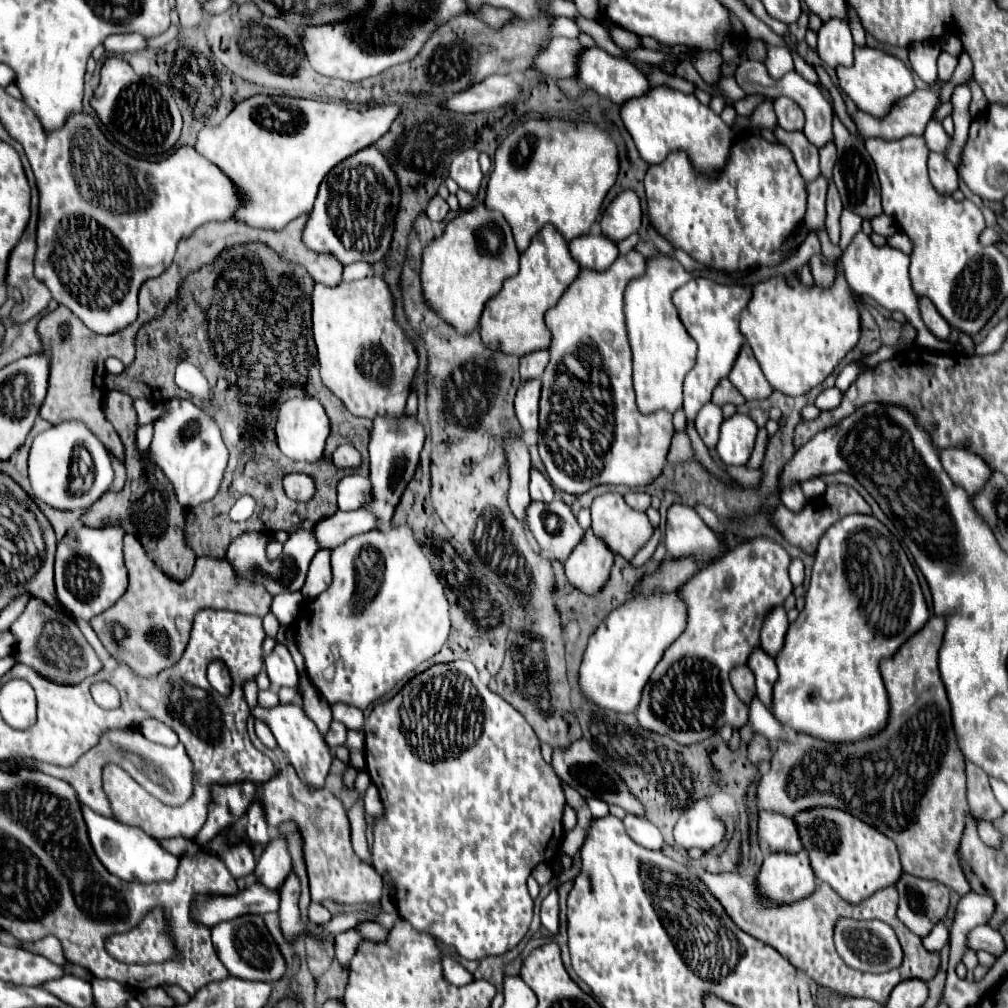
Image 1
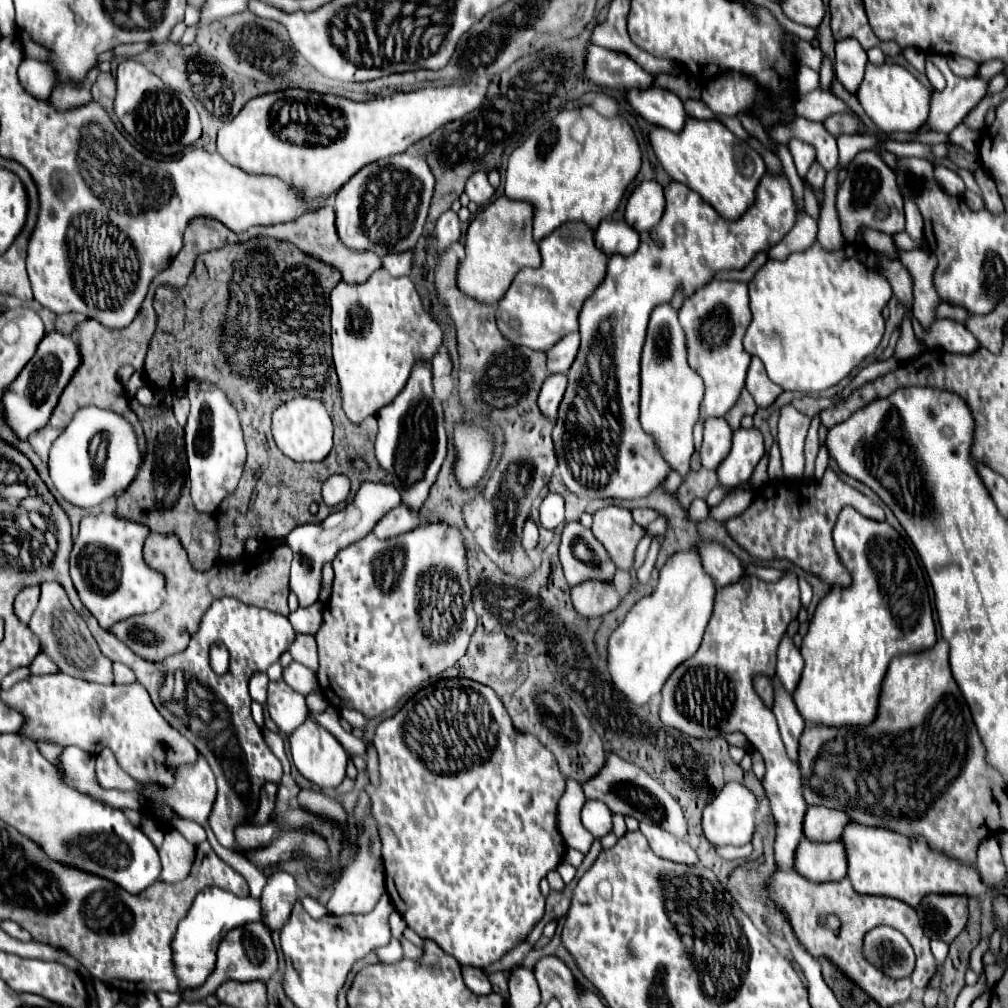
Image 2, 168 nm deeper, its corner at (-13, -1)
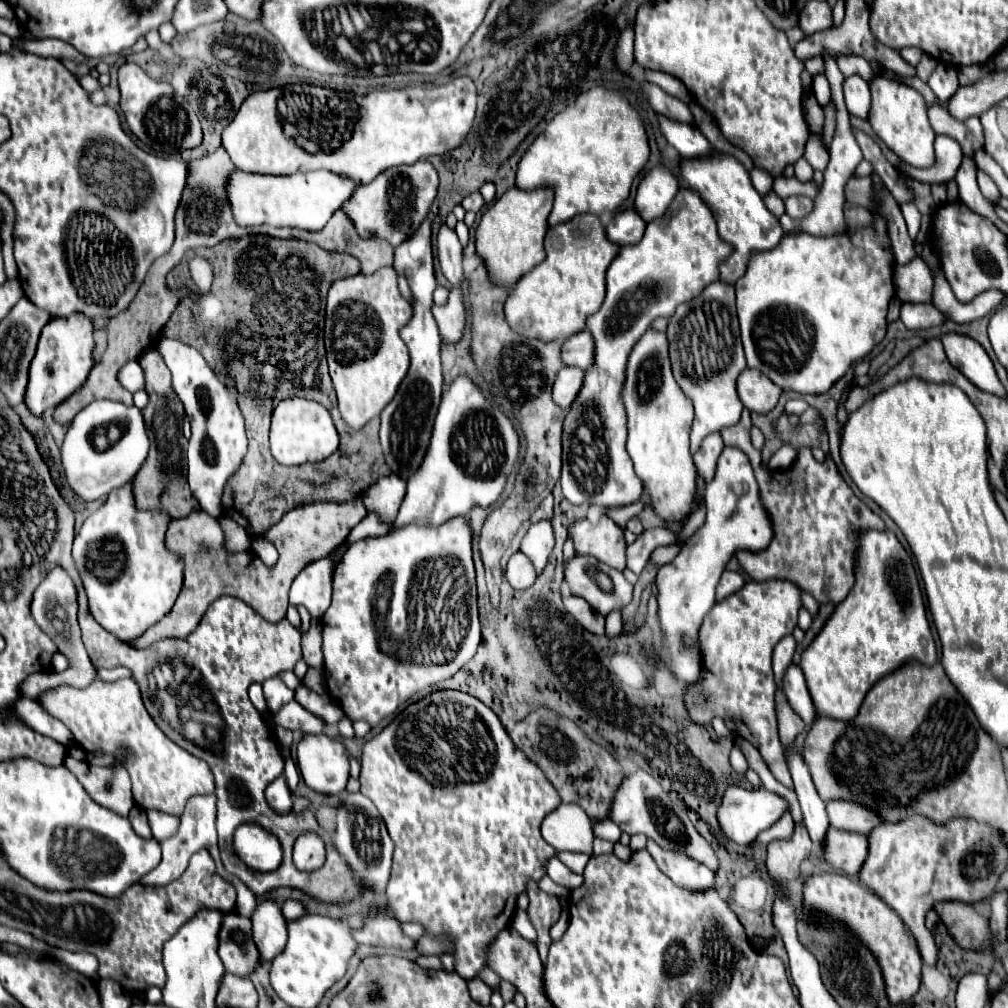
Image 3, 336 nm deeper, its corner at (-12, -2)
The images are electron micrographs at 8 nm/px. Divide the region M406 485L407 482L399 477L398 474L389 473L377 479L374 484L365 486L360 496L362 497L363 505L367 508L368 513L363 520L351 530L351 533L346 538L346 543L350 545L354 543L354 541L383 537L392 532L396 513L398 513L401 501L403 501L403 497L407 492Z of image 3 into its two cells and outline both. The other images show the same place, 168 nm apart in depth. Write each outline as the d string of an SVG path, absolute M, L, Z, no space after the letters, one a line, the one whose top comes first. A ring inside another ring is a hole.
M389 473L377 479L374 484L365 486L360 496L362 497L363 505L368 511L375 511L378 516L385 521L394 521L396 513L398 513L401 501L406 494L407 482L398 474Z
M368 511L363 520L351 530L346 538L346 543L350 545L361 539L387 536L393 531L393 525L394 521L382 520L375 511Z

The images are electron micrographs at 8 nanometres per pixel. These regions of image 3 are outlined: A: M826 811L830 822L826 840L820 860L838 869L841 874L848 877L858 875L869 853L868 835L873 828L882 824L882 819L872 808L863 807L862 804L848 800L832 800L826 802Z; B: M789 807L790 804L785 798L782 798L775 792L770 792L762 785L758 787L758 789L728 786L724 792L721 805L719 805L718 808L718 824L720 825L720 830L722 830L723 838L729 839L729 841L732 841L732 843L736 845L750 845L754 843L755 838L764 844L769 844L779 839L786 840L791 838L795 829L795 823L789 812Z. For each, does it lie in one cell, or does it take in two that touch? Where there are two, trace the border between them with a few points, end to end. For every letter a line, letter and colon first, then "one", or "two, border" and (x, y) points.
A: two, border (830, 827), (849, 831), (867, 835)
B: two, border (788, 812), (786, 811), (772, 825), (761, 831), (757, 837)

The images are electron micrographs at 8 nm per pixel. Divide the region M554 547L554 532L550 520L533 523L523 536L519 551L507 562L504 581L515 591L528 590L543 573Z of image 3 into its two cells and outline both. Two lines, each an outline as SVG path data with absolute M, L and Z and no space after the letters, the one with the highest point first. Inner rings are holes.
M540 520L540 522L533 523L527 531L527 534L523 536L523 540L521 540L521 544L519 544L519 552L522 555L527 556L531 565L536 572L536 577L543 573L543 570L546 567L550 554L552 554L552 550L554 547L554 532L552 528L552 522L550 520Z
M516 551L507 562L504 581L515 591L528 590L536 579L536 572L529 558Z

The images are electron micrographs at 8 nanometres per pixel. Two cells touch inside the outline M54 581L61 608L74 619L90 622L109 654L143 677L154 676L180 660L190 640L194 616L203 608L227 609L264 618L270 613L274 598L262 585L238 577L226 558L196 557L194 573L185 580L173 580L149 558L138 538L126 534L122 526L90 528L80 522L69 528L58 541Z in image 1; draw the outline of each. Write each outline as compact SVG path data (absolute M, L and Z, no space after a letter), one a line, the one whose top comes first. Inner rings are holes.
M78 522L58 541L54 556L57 598L61 608L74 619L90 622L126 594L129 579L124 563L125 536L122 526L90 528Z
M129 533L124 537L124 563L128 570L129 579L126 594L123 594L114 606L110 606L99 616L91 619L90 625L109 654L116 660L125 663L139 676L154 676L162 670L174 666L180 660L190 640L194 616L203 608L227 609L230 612L261 618L264 618L271 611L274 595L271 595L262 585L238 577L235 569L226 558L196 557L194 573L191 573L191 576L185 580L173 580L165 575L163 570L149 558L138 538Z

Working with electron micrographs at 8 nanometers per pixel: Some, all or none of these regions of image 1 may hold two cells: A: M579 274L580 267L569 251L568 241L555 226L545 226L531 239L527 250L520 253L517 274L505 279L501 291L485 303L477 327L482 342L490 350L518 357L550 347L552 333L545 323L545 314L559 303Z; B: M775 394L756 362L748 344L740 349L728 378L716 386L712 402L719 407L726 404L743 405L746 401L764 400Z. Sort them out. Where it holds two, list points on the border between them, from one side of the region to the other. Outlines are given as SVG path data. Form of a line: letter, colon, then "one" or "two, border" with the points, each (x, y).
A: one
B: two, border (728, 378), (737, 390), (745, 401)

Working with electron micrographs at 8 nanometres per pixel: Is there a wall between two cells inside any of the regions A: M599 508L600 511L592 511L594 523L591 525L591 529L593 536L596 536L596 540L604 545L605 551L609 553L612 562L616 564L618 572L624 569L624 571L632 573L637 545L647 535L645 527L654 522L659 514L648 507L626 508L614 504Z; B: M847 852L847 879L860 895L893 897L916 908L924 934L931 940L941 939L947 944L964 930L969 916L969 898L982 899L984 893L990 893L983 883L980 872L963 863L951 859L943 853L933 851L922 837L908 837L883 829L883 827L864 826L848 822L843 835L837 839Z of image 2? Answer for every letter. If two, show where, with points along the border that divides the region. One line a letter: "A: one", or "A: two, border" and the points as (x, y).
A: two, border (632, 508), (632, 519), (644, 527)
B: two, border (969, 897), (959, 894), (931, 892), (919, 901), (917, 908)

